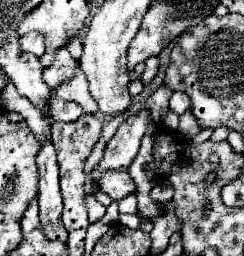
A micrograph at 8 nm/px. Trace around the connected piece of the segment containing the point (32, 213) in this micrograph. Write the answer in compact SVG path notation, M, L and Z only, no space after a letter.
M35 195L35 199L31 201L31 205L27 207L25 217L23 217L23 221L21 221L21 227L23 227L23 233L29 233L29 231L41 227L41 225L39 225L39 205L37 205L37 195Z

